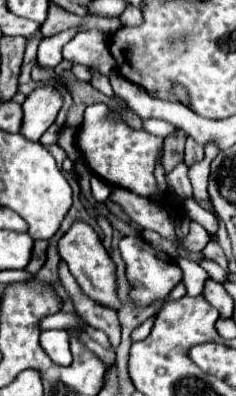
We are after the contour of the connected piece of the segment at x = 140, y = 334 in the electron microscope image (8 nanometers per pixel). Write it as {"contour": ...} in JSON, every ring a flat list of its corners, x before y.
{"contour":[[154,314,154,316,150,316,146,322,142,322,142,324,132,332,132,340,136,342,136,340,142,340,144,336,148,336,148,334,150,334,150,330,152,330,152,326,154,326,154,320,156,320,156,314]]}

